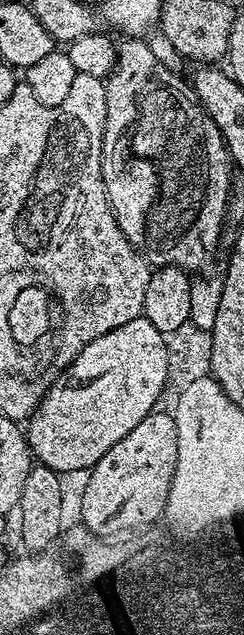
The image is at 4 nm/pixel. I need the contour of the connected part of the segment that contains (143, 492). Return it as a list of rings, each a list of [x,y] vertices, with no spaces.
[[[154,410],[122,442],[114,442],[92,467],[82,505],[82,524],[101,538],[116,538],[129,525],[149,524],[164,516],[178,462],[178,426],[175,415]]]

